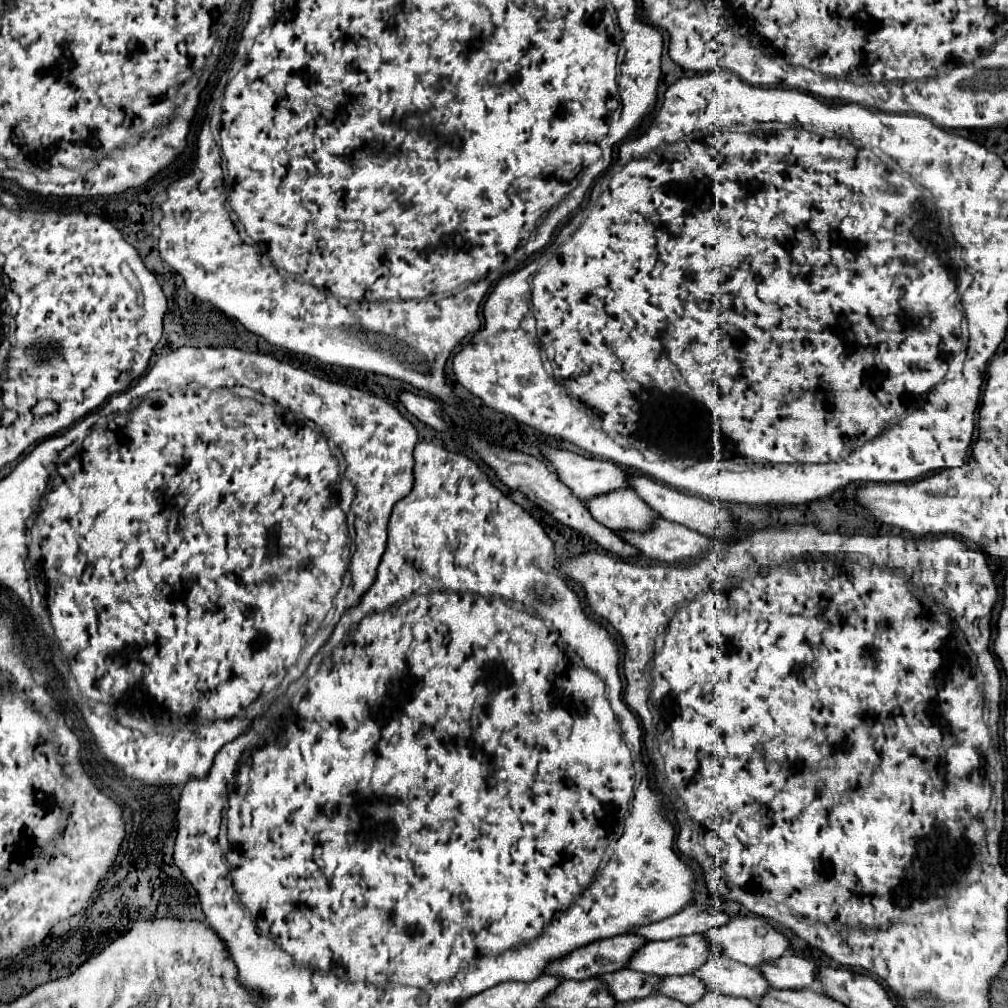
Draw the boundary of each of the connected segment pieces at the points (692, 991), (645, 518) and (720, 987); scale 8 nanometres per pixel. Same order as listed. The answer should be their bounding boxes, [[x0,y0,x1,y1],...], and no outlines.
[[655,974,707,1006],[585,488,659,530],[693,960,769,1000]]

